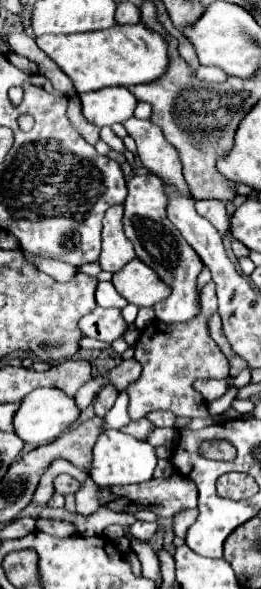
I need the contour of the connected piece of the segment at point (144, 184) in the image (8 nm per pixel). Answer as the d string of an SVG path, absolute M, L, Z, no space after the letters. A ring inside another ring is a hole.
M155 174L133 176L127 182L129 194L125 200L125 216L123 228L125 236L133 242L139 260L149 264L163 282L171 284L171 296L153 306L157 320L161 322L187 322L199 312L199 298L197 298L197 276L203 270L203 262L195 254L195 250L183 240L179 230L167 220L165 206L167 198L163 194L163 184Z

